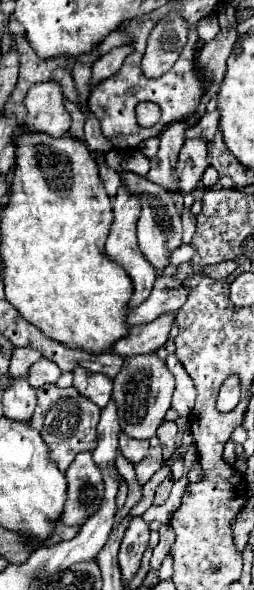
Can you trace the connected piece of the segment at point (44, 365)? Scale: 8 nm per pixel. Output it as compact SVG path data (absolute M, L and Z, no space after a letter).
M42 358L42 360L38 360L38 362L34 362L34 364L30 366L28 384L30 384L32 388L40 388L40 386L46 384L46 382L56 382L60 374L62 374L62 372L60 372L60 368L58 368L54 362Z

